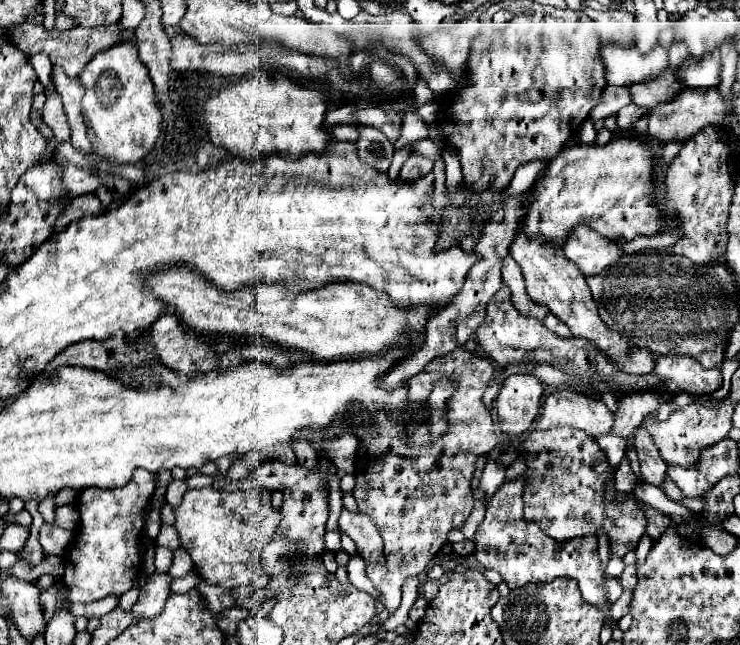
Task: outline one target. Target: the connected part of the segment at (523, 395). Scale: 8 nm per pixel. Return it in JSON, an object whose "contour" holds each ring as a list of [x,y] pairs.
{"contour":[[[511,375],[495,399],[497,421],[509,437],[525,433],[539,415],[543,387],[533,375]]]}

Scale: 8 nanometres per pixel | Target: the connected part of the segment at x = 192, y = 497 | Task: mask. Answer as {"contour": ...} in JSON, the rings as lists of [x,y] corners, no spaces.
{"contour":[[[215,487],[187,489],[183,495],[183,503],[175,509],[175,529],[179,533],[181,547],[191,555],[197,573],[211,585],[233,587],[225,588],[226,590],[247,590],[247,597],[266,587],[266,579],[269,577],[261,569],[261,565],[255,563],[251,553],[271,543],[279,521],[281,521],[281,513],[271,507],[271,491],[261,487],[247,489],[247,491],[223,491]]]}

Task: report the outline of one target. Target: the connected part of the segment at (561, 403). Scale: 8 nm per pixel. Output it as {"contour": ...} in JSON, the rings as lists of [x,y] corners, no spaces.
{"contour":[[[561,391],[549,395],[543,405],[537,427],[549,429],[557,425],[571,425],[597,439],[613,429],[613,421],[615,415],[607,409],[603,401],[573,391]]]}

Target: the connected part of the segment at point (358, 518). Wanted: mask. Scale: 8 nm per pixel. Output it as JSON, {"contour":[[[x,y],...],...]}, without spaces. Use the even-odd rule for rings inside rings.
{"contour":[[[343,509],[339,517],[339,529],[349,535],[355,545],[359,545],[359,555],[369,563],[383,563],[383,541],[379,533],[375,533],[375,525],[363,513],[351,513]]]}

